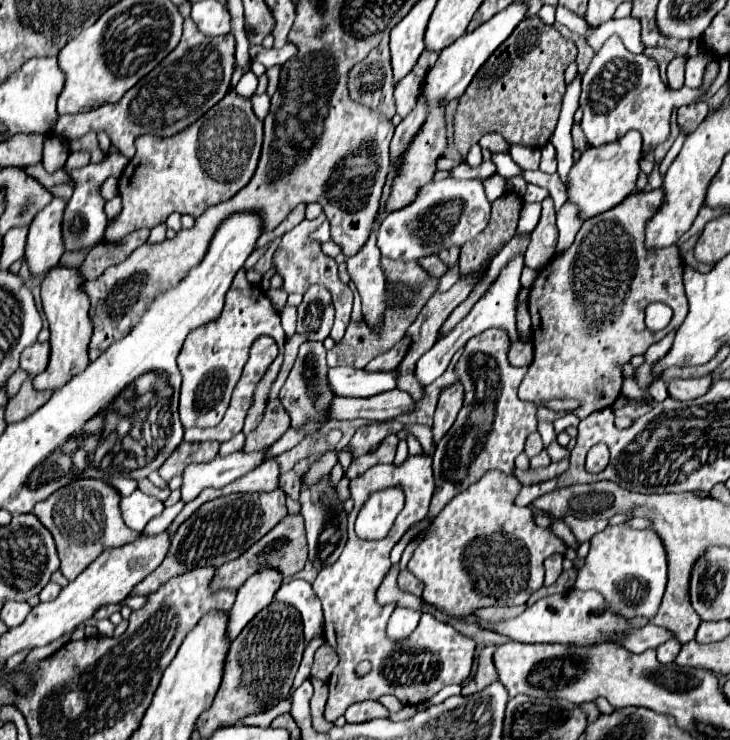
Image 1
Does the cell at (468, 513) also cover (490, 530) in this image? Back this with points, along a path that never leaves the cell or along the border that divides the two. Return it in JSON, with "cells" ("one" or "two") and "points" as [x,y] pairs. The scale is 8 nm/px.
{"cells":"one","points":[[481,522]]}

